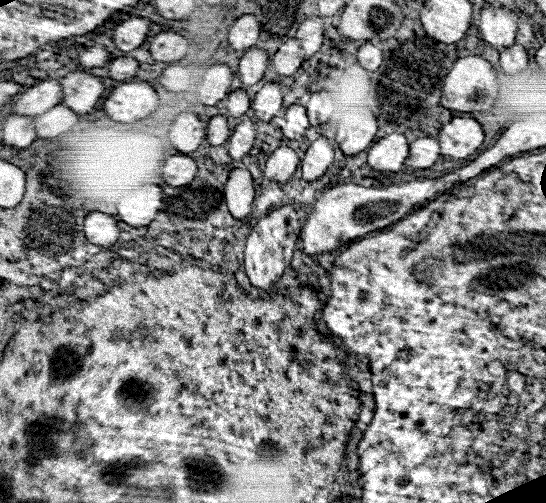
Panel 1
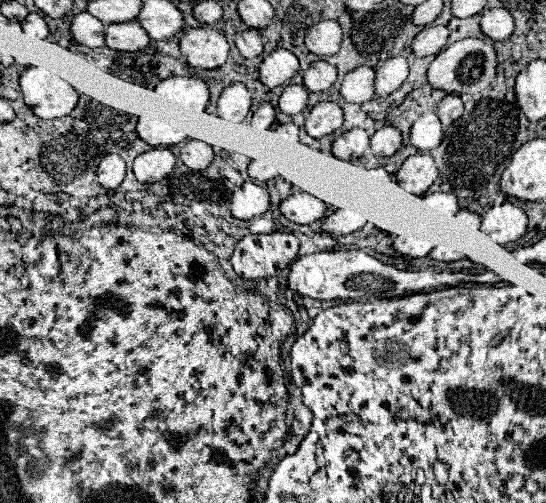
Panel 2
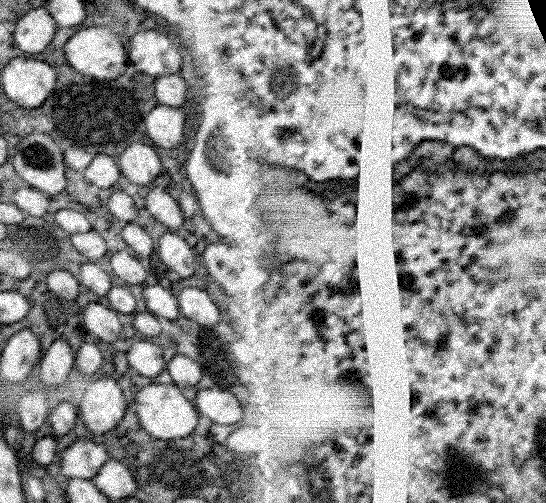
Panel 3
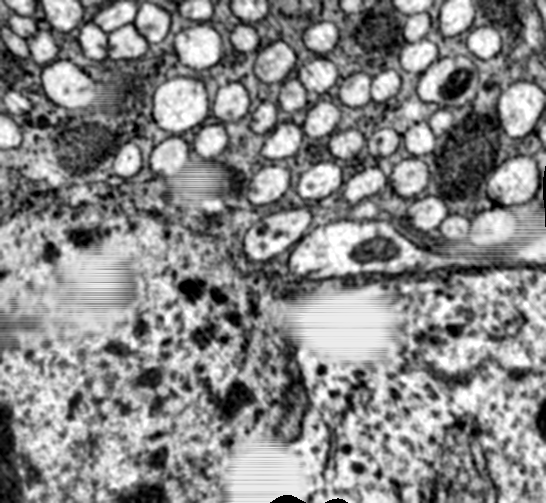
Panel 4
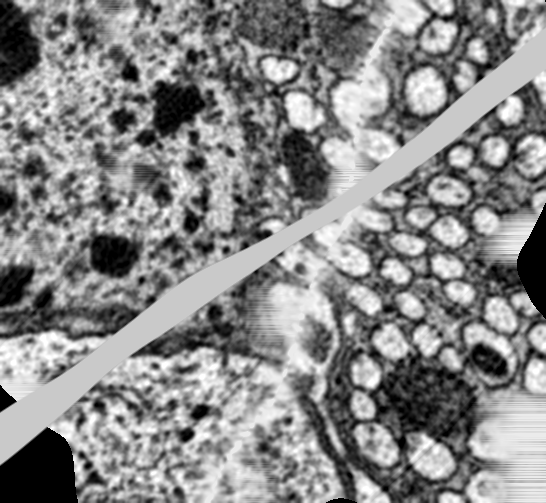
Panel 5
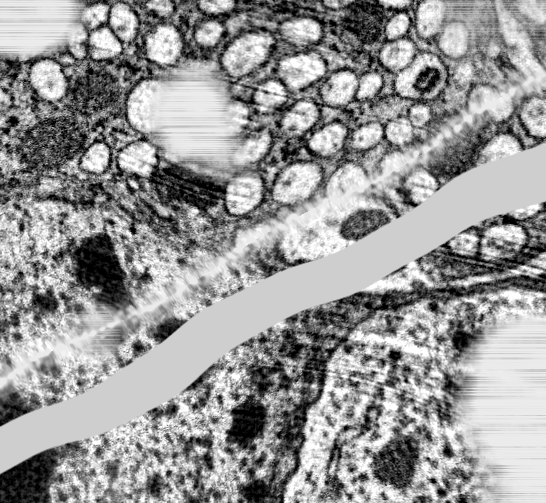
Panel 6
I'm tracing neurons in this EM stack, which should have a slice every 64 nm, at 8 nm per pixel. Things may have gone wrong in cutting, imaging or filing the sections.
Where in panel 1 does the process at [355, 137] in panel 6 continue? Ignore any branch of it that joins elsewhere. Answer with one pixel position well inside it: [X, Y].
[320, 108]

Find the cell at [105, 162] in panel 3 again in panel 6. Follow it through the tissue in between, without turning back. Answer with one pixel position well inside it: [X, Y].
[400, 132]

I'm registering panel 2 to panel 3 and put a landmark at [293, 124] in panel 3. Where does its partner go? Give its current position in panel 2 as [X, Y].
[347, 348]

